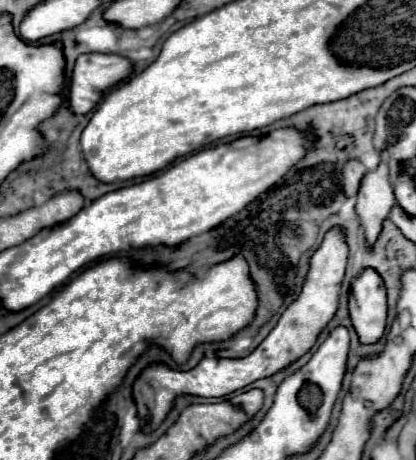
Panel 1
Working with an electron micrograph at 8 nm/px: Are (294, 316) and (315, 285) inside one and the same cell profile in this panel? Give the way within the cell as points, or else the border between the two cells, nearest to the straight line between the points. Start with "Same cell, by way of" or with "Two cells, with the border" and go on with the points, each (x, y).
Same cell, by way of (307, 301)

